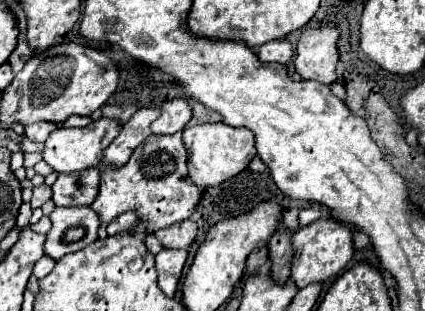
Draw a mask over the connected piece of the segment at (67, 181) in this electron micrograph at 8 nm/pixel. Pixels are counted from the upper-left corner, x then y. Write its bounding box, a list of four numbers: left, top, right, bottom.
[53,167,101,207]

